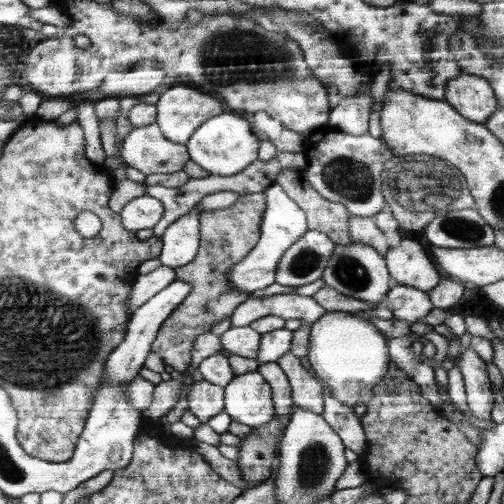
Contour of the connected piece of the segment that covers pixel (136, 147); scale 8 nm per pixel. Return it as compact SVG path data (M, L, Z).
M155 122L143 127L133 127L121 146L121 157L124 163L132 168L137 168L146 175L149 174L172 174L180 172L191 161L187 145L178 144L168 140L163 135L159 124Z

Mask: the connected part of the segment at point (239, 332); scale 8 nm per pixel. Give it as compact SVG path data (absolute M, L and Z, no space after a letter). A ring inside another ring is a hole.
M250 326L232 327L220 336L223 350L257 360L261 335Z

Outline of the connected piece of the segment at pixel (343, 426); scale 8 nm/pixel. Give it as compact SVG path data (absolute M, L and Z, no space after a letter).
M327 386L324 387L326 396L326 407L322 416L335 429L343 439L343 443L359 456L364 454L368 447L366 432L364 432L360 419L356 417L353 409L340 403L334 396L331 396Z

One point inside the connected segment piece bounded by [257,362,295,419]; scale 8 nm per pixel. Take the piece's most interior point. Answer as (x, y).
(280, 386)

